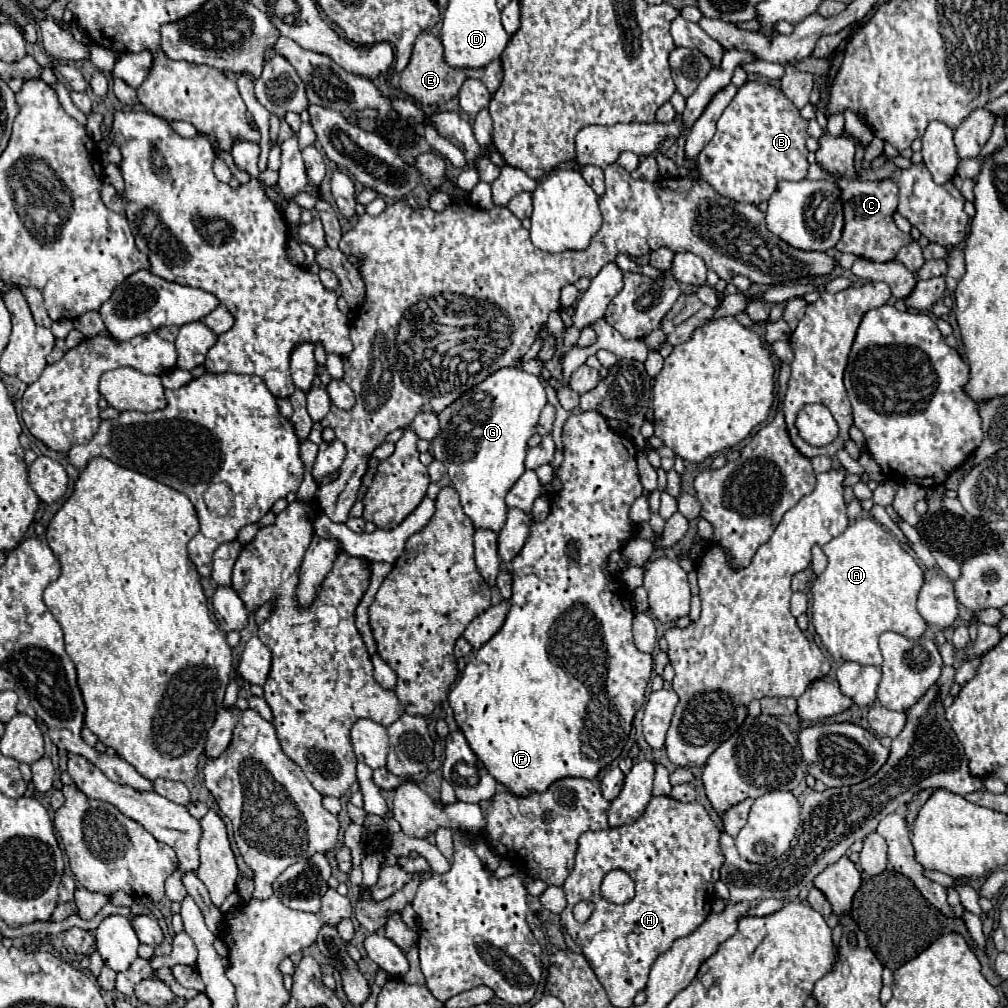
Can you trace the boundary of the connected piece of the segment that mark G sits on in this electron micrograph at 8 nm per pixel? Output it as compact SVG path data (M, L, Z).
M510 367L492 373L488 379L468 389L452 405L448 405L444 411L438 413L440 433L432 441L432 455L434 459L446 465L452 487L460 495L462 509L472 519L476 529L490 529L494 533L500 533L502 525L506 523L508 505L504 503L504 497L512 489L512 485L520 479L520 475L526 471L524 457L528 451L528 439L536 433L538 417L544 405L546 405L546 391L540 379L526 373L520 367Z

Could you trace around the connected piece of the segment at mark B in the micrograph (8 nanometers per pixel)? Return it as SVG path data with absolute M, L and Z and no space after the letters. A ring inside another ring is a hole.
M748 81L732 103L724 109L722 117L718 119L718 129L714 139L702 149L698 157L698 169L702 179L712 185L722 197L738 201L738 203L750 203L758 205L762 201L768 201L774 193L778 181L802 181L808 173L808 119L800 117L800 109L776 87L762 83L762 81Z

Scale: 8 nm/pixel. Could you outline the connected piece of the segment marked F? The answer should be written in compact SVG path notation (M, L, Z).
M586 411L582 415L572 415L562 429L562 443L564 443L564 461L562 467L558 469L558 477L564 483L564 489L560 493L554 493L552 505L550 505L550 515L542 523L532 523L530 537L524 545L524 549L518 553L518 557L512 563L502 563L502 569L514 571L514 585L512 585L512 597L510 597L510 611L506 617L506 623L502 629L488 641L484 643L474 655L470 657L466 669L462 671L460 679L452 687L448 695L448 703L454 709L454 719L458 727L462 729L470 749L478 753L478 759L490 769L490 775L502 783L512 795L516 797L526 797L530 793L542 793L546 791L556 779L564 777L584 777L584 779L596 779L598 773L610 765L614 759L620 757L630 729L632 729L632 719L640 705L644 703L644 693L646 685L650 681L652 673L652 657L648 653L640 653L632 641L632 619L634 619L634 609L630 605L630 595L624 591L618 579L612 579L606 571L606 559L612 551L620 551L624 543L632 537L634 525L628 519L628 511L632 503L642 495L642 483L638 477L636 469L636 447L632 441L618 431L612 431L606 423L606 419L598 411Z

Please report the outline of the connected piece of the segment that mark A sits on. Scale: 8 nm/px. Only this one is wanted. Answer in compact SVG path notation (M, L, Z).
M856 519L848 529L826 543L824 553L828 555L826 571L812 583L812 623L820 635L822 647L836 659L856 661L860 665L882 665L882 653L878 649L878 637L884 631L894 631L906 639L918 639L924 635L928 623L916 609L916 597L924 583L924 571L916 559L874 519Z

